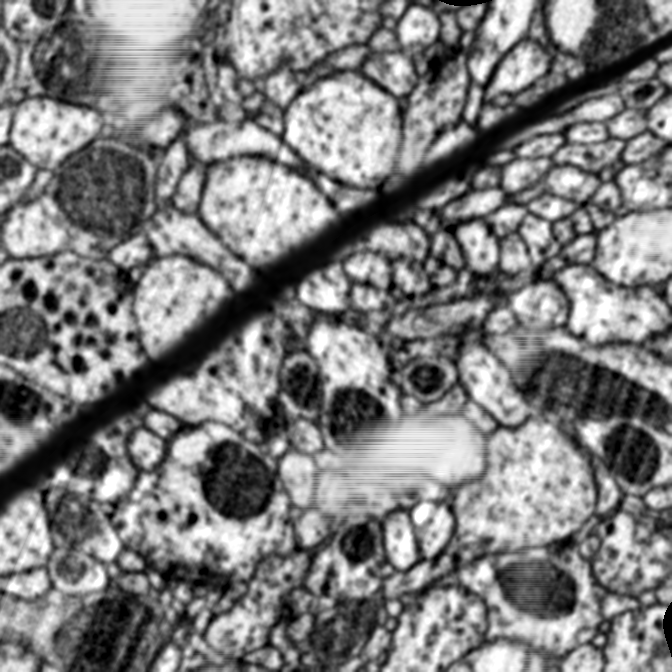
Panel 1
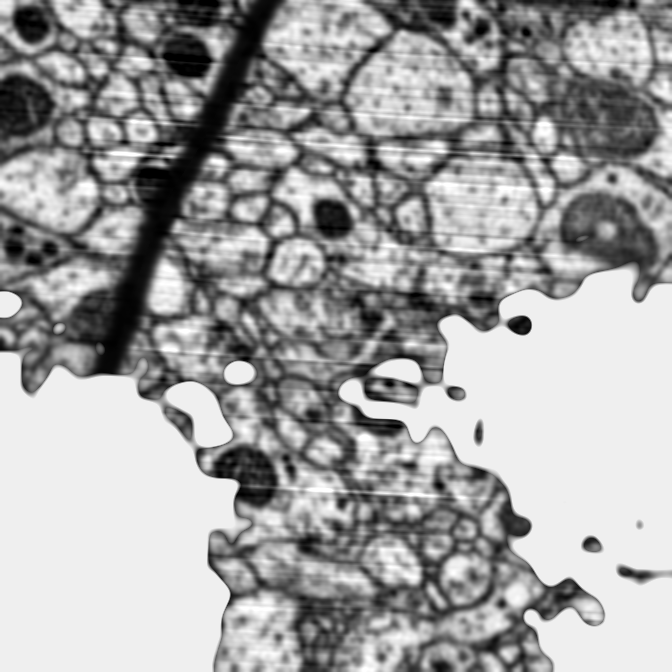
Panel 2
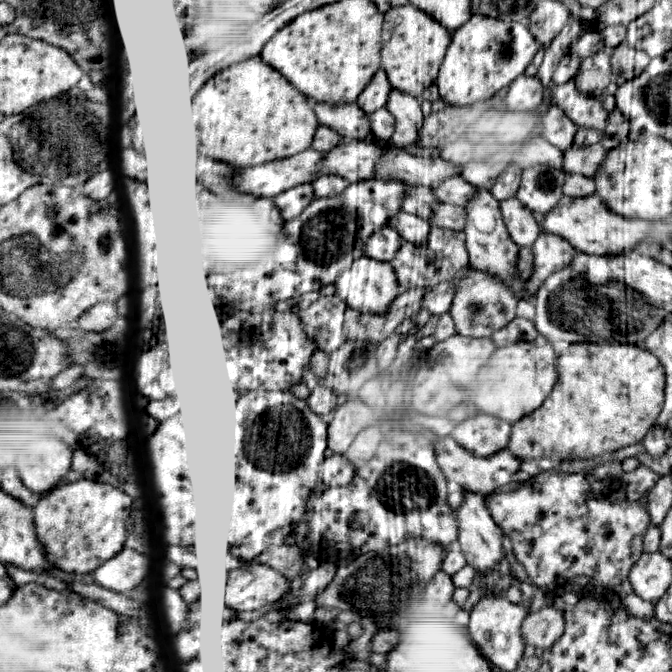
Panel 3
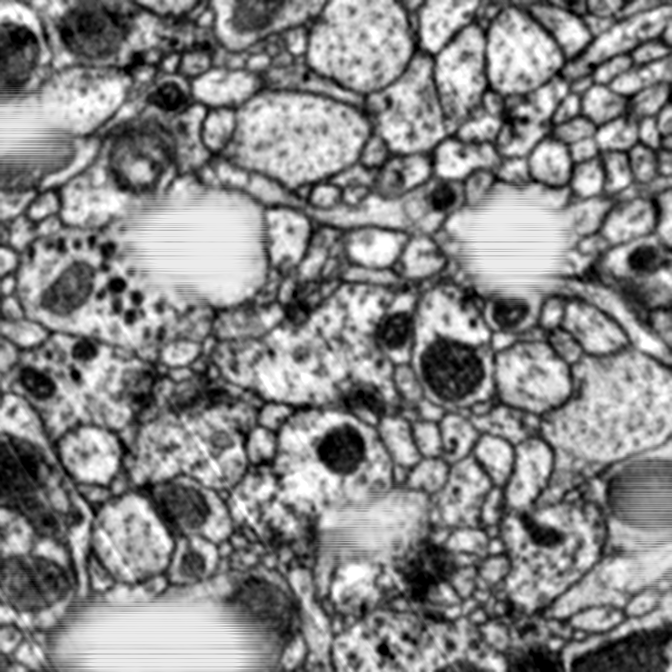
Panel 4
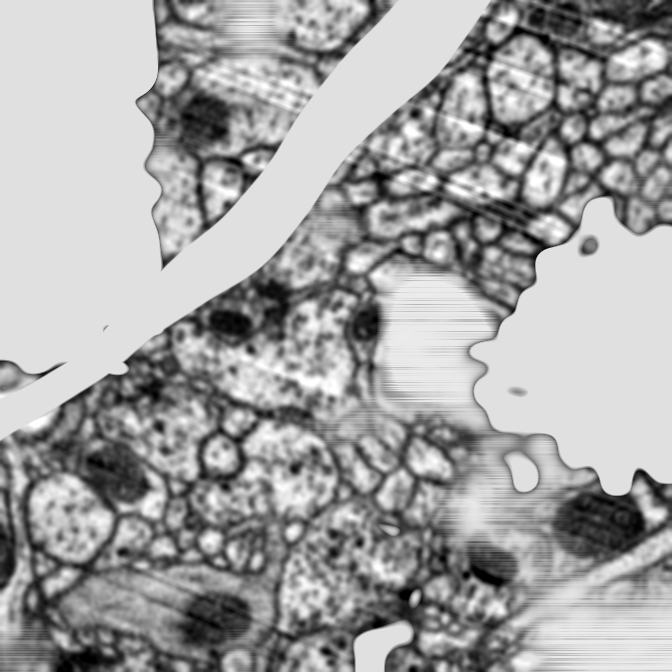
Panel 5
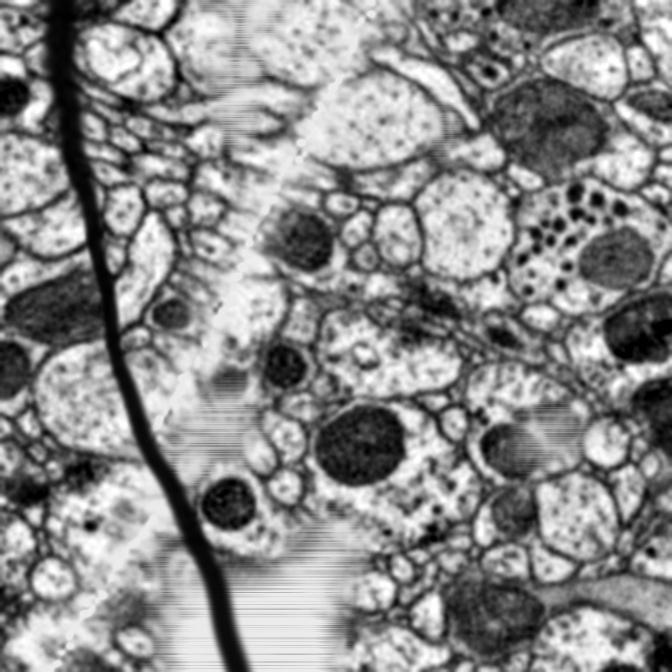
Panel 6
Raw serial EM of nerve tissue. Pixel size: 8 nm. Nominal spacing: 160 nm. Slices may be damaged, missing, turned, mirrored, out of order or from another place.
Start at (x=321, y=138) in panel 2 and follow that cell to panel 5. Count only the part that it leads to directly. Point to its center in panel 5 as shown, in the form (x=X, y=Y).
(x=483, y=186)

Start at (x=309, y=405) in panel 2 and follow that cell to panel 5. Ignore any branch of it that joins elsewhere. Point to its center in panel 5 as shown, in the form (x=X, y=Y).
(x=351, y=467)

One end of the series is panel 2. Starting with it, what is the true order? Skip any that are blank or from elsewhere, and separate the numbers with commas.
2, 3, 6, 1, 4, 5

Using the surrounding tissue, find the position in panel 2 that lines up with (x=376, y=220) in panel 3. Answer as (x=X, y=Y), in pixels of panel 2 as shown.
(x=283, y=202)

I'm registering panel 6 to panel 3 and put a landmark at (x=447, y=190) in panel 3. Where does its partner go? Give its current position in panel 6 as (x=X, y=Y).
(x=189, y=188)

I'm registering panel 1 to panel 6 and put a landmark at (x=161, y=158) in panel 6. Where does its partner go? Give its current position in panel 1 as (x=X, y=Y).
(x=434, y=204)

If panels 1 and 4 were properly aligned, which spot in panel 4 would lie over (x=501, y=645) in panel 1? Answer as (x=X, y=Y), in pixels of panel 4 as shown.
(x=619, y=558)

